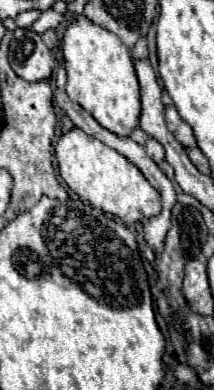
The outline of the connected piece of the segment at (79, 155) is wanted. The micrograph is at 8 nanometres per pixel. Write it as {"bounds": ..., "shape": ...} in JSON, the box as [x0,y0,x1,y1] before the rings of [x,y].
{"bounds":[56,129,160,225],"shape":[[[80,129],[64,133],[56,143],[56,159],[62,179],[82,201],[90,201],[92,207],[114,215],[124,225],[134,225],[160,213],[160,193],[146,181],[140,169],[96,137]]]}

